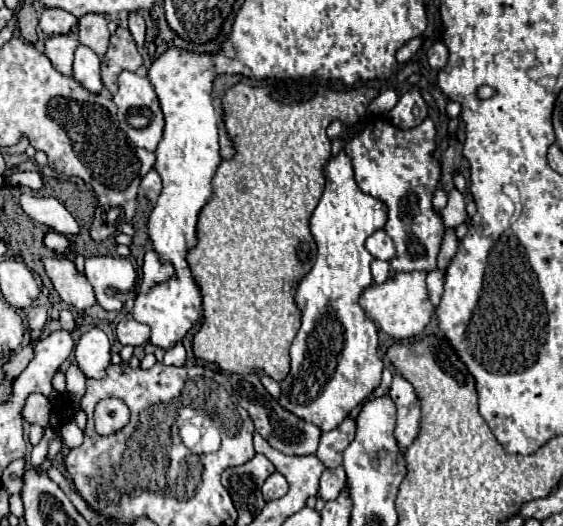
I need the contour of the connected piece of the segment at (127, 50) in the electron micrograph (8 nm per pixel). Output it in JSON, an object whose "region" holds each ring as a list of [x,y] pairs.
{"region":[[[119,27],[115,35],[111,35],[109,49],[101,59],[101,77],[107,91],[117,91],[117,77],[121,71],[137,71],[141,67],[141,55],[137,45],[129,33],[129,29]]]}

